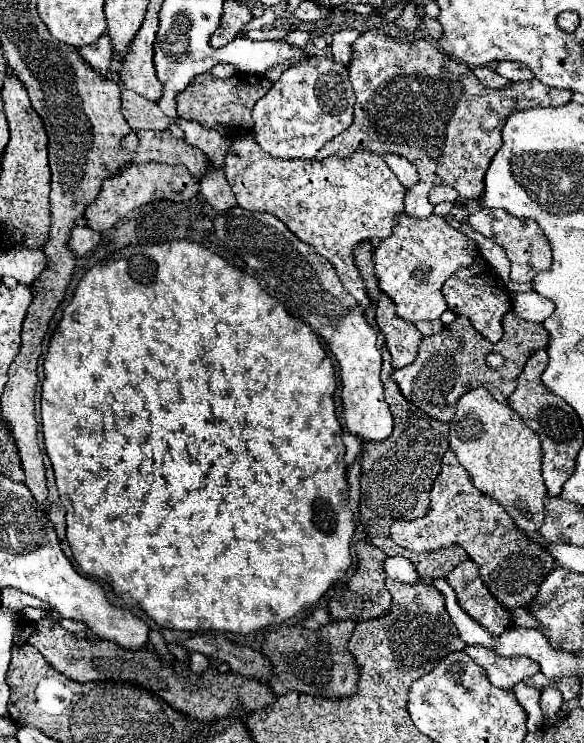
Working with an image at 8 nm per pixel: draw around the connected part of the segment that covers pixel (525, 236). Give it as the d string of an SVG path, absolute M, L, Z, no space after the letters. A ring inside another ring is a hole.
M481 209L473 215L469 215L469 225L481 231L485 237L493 239L497 245L501 245L511 261L511 281L515 283L527 283L531 281L539 271L549 269L551 263L551 247L541 231L541 227L531 219L519 219L505 209Z

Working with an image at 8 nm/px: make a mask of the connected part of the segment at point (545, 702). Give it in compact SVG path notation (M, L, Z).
M545 687L545 691L541 691L541 703L539 705L541 705L545 719L555 719L557 713L561 711L561 703L563 703L563 697L557 689Z

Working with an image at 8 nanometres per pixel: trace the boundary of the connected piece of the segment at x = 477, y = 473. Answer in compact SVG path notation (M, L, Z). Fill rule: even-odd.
M477 387L477 389L465 393L457 401L455 417L449 423L449 449L457 455L459 463L467 469L467 473L473 479L473 485L479 491L491 495L513 517L513 521L519 529L523 529L527 533L539 531L541 521L545 519L543 501L547 497L543 477L541 477L541 459L543 459L541 441L507 403L499 403L483 387Z

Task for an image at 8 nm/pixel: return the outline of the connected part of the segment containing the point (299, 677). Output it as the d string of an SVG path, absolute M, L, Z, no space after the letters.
M333 621L317 631L309 631L301 625L281 627L265 635L263 655L273 663L273 679L269 687L277 695L285 695L287 691L309 693L315 697L329 699L347 699L357 691L359 683L359 667L355 657L349 653L349 637L353 635L353 621Z

